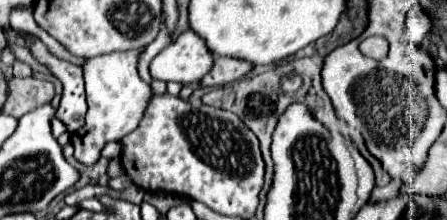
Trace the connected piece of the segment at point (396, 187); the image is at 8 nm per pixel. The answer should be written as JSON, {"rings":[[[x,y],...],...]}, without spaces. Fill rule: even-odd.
{"rings":[[[391,180],[391,182],[384,186],[375,186],[371,193],[370,202],[376,203],[383,200],[390,200],[399,195],[401,182],[398,180]]]}

